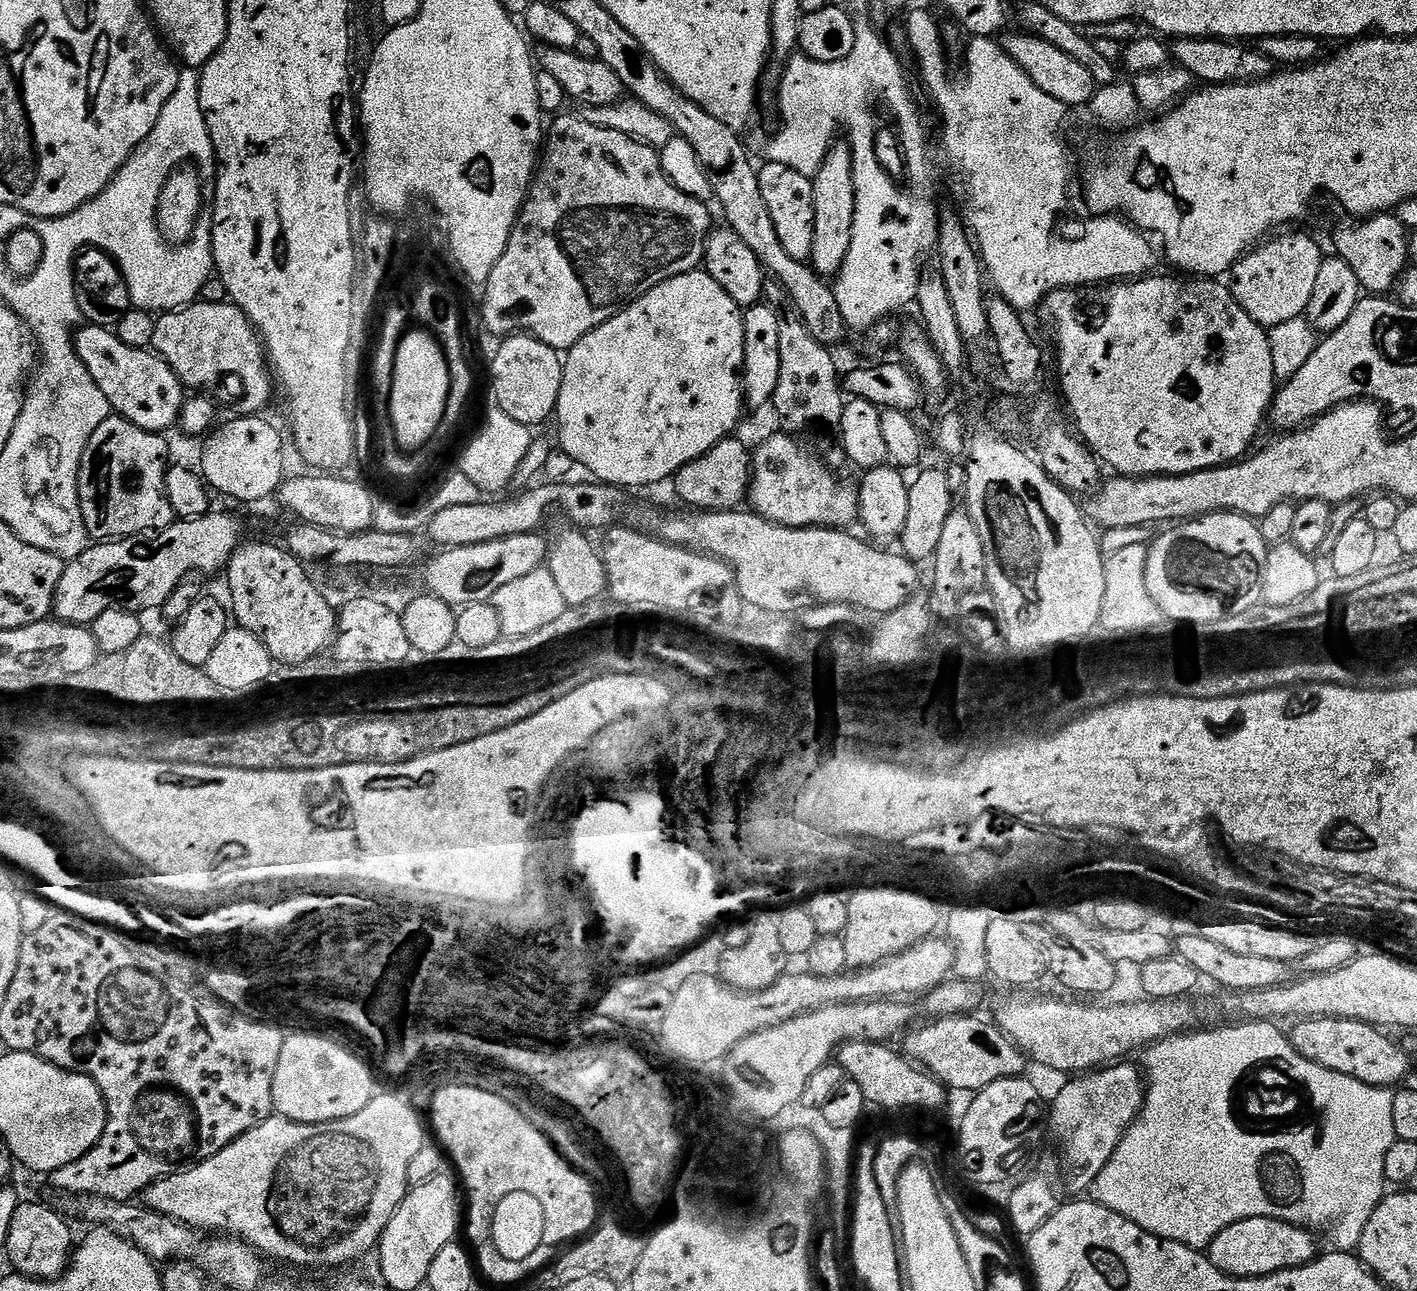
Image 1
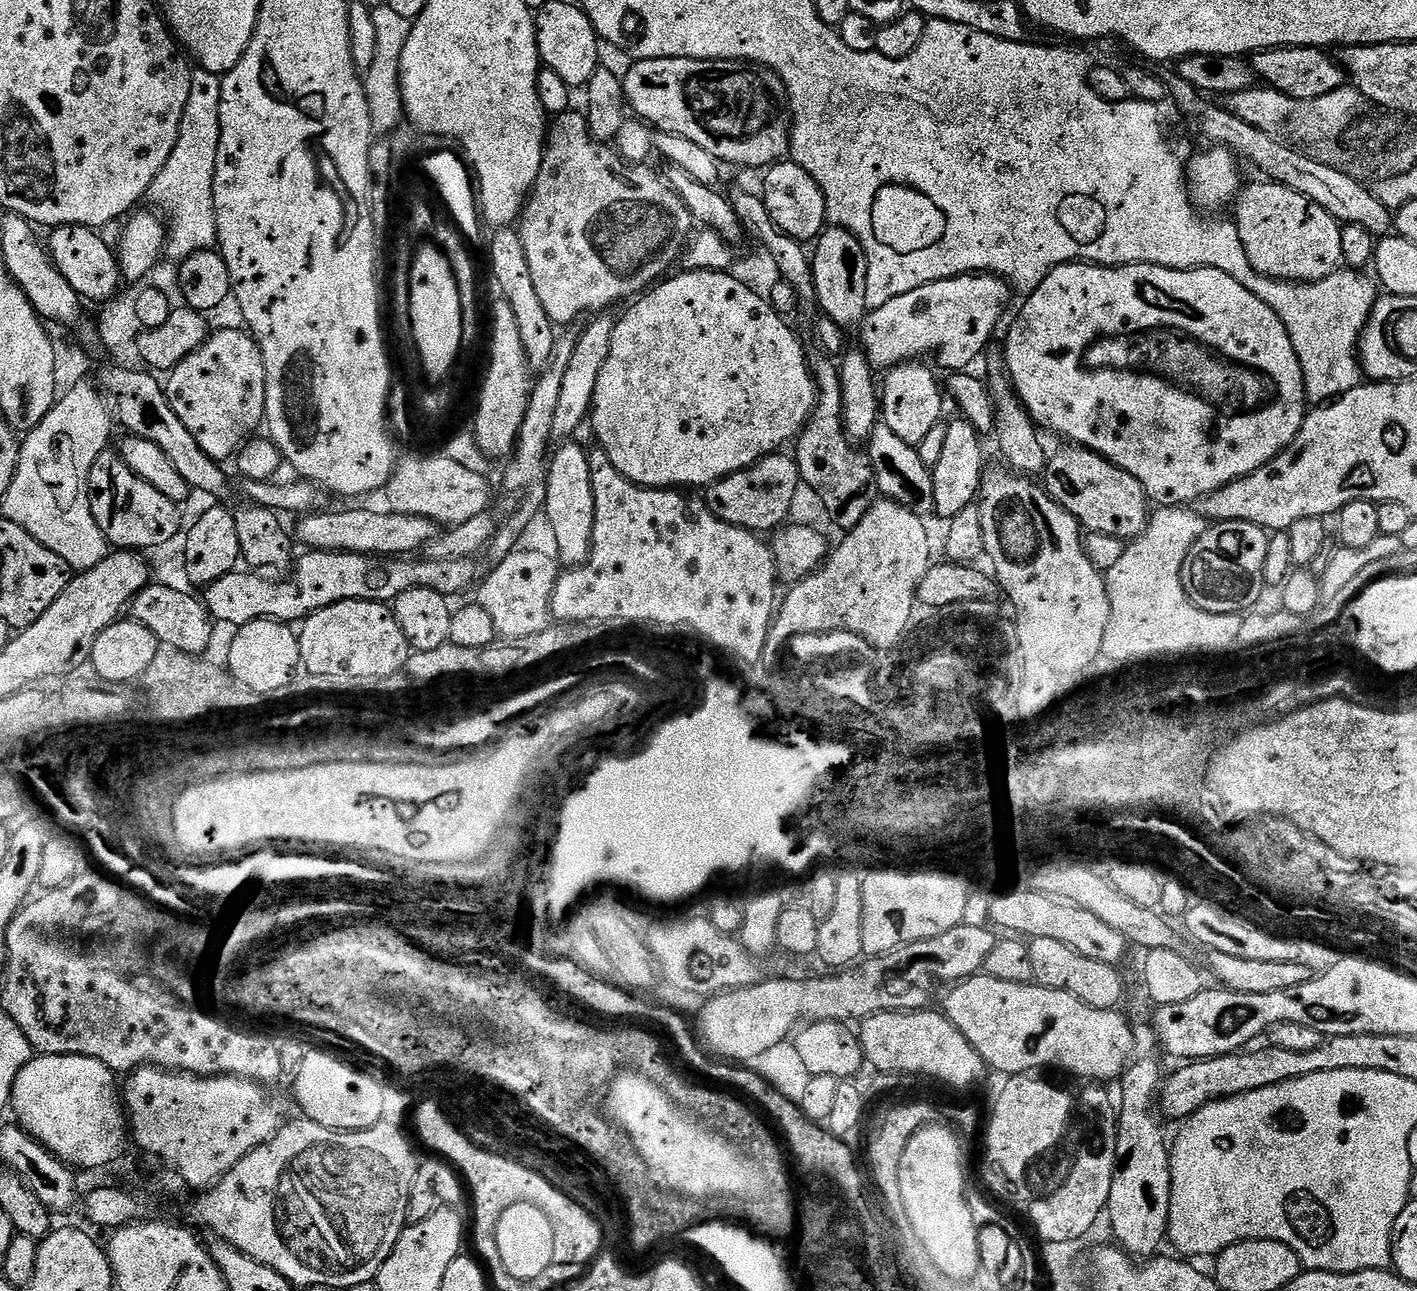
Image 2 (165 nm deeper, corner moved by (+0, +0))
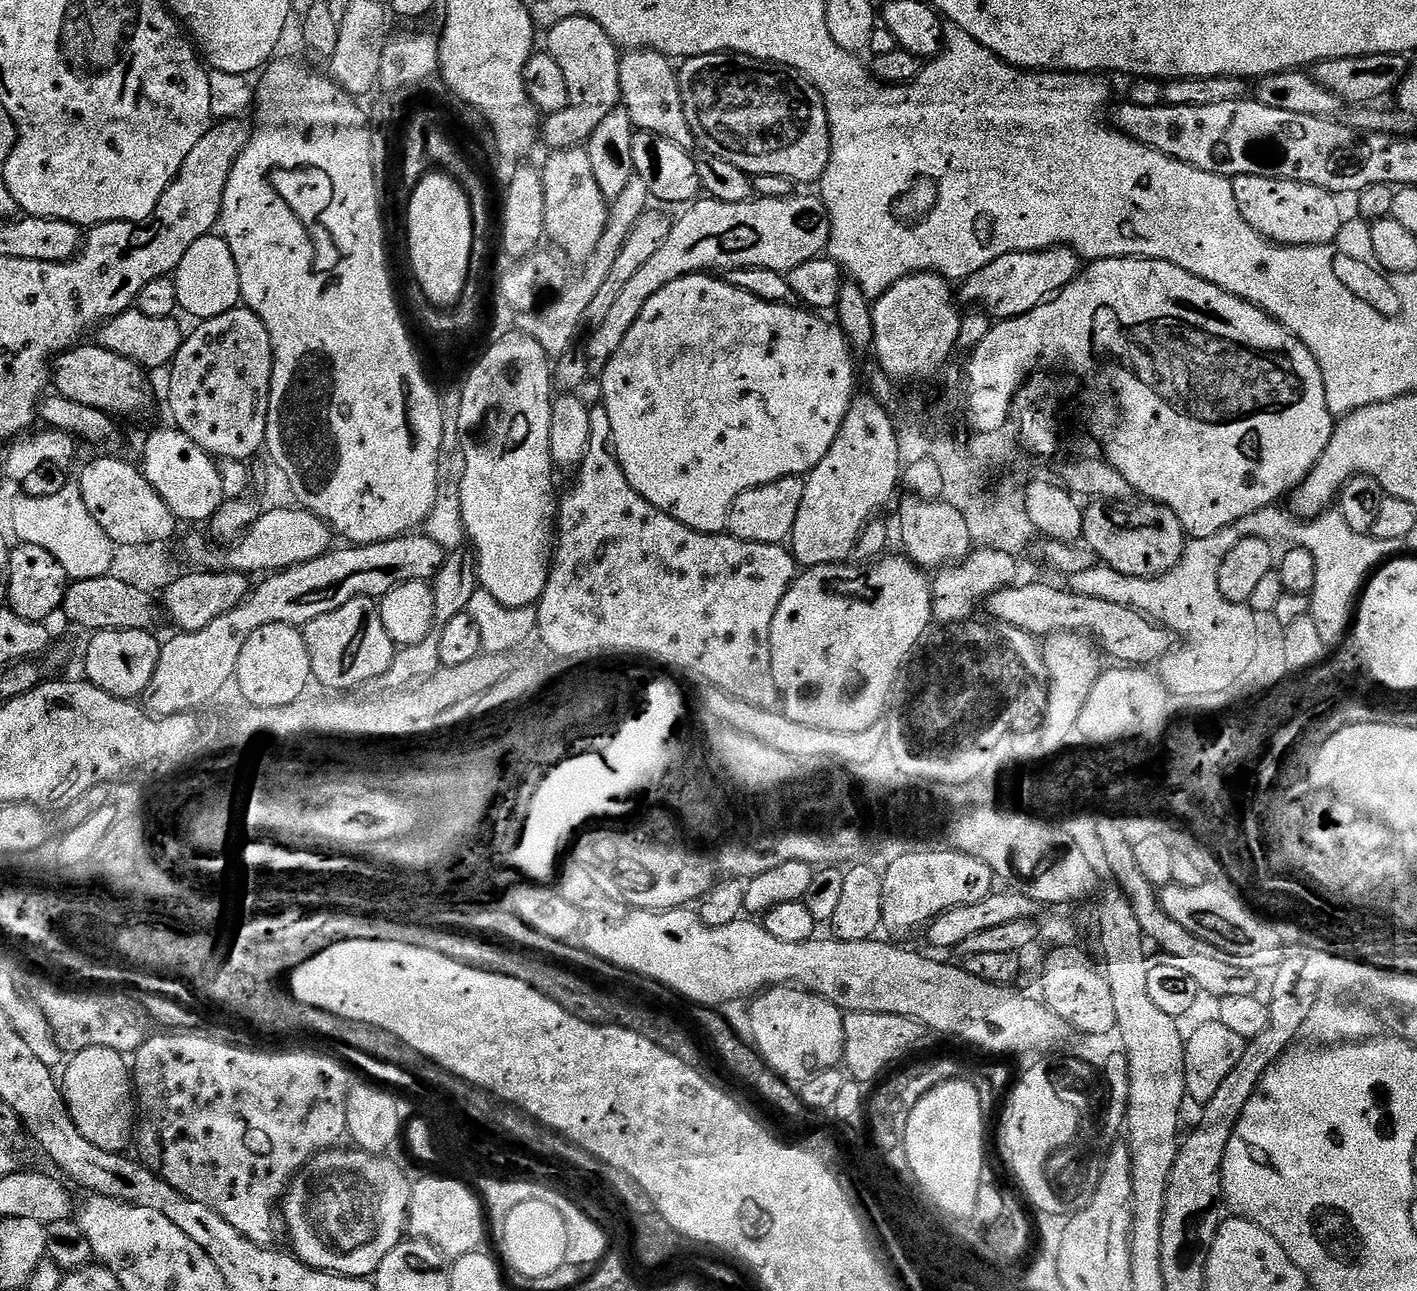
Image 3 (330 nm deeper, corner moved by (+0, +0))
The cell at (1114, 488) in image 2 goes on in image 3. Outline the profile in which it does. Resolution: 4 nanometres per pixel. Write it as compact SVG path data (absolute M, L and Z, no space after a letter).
M1096 502L1094 506L1083 509L1084 534L1082 539L1089 543L1096 552L1097 557L1105 565L1128 576L1153 577L1168 571L1175 566L1176 561L1182 555L1186 533L1182 522L1164 504L1155 502L1140 502L1144 504L1132 504L1133 502Z

